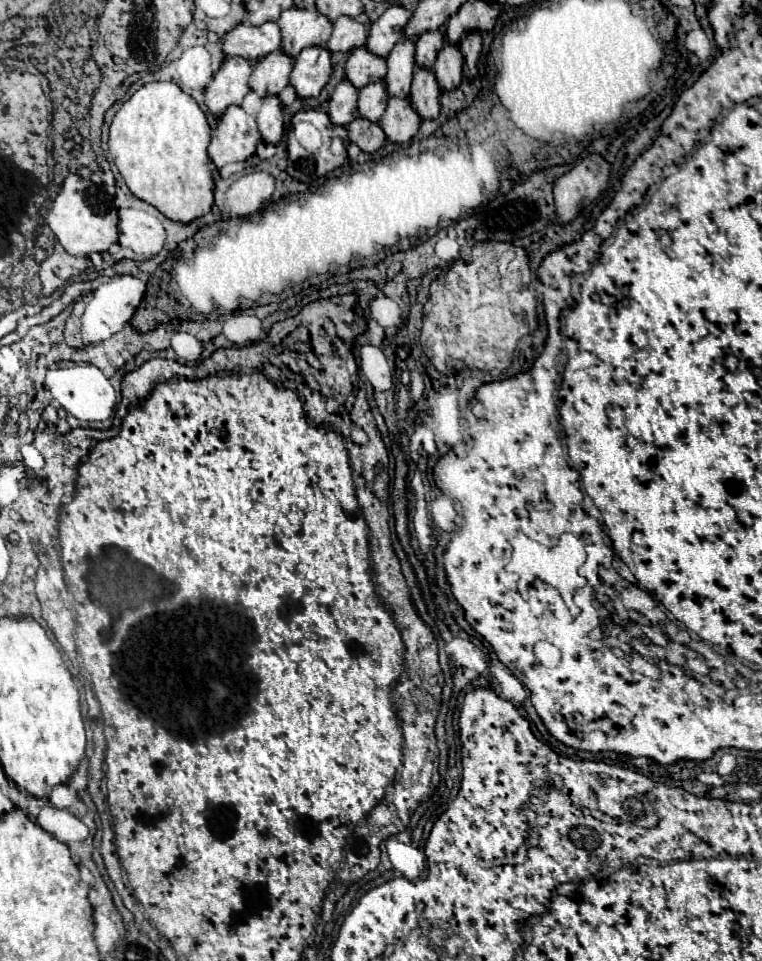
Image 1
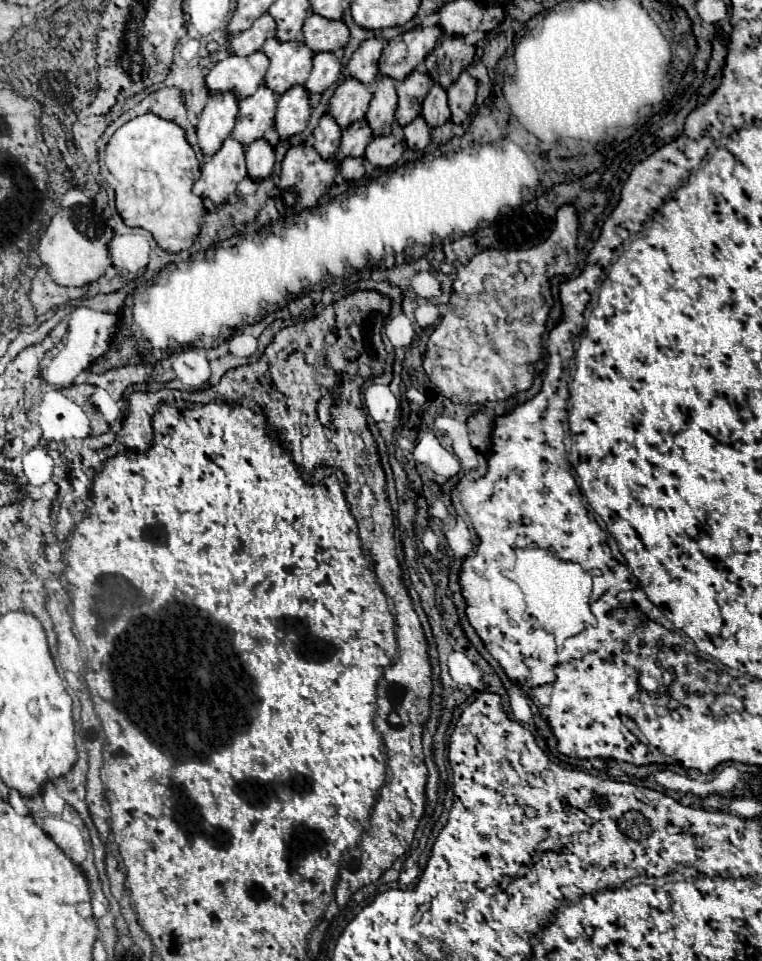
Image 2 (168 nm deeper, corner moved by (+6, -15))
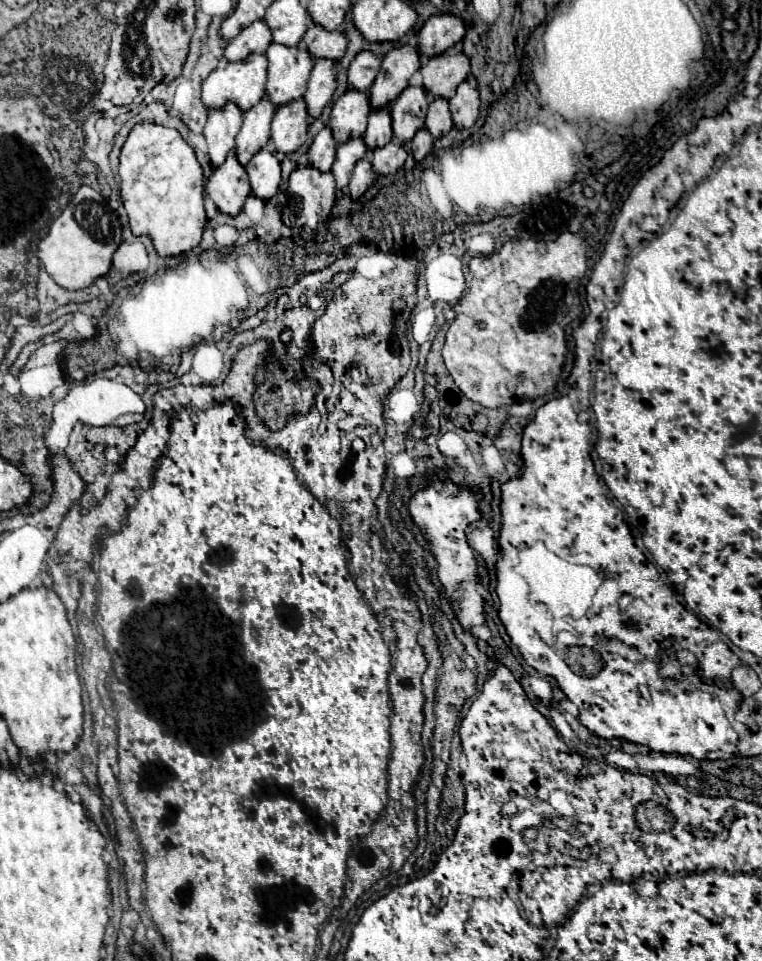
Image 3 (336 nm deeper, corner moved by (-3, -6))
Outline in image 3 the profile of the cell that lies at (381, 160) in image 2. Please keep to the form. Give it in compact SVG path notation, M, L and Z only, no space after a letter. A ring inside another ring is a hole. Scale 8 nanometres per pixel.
M397 141L387 143L387 147L375 147L373 157L371 157L371 165L373 171L379 175L389 175L395 173L407 159L407 151L403 149L403 145L399 145Z

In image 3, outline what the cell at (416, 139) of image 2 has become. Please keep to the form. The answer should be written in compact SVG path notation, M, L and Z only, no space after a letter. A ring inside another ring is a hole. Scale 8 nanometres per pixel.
M423 127L423 129L419 129L417 133L415 133L415 137L413 137L413 141L411 141L411 151L413 151L413 157L415 157L415 161L419 163L429 151L431 151L431 147L433 147L433 139L431 139L431 133Z

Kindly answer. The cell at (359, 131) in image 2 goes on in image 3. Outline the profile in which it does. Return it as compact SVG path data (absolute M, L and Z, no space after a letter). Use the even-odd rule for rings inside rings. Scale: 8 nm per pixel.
M363 137L349 139L347 143L341 143L337 147L337 157L335 157L335 163L331 167L335 181L337 181L337 191L341 191L349 183L351 169L355 167L355 163L359 159L365 157L365 153L367 153L367 145L363 143Z

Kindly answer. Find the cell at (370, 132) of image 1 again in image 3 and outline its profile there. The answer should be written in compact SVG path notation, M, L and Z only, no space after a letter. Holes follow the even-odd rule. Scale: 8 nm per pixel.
M361 159L355 169L353 169L353 175L351 175L351 181L349 181L349 193L351 193L351 199L357 201L365 191L367 187L373 183L375 179L375 173L373 173L373 167L369 163L369 159Z

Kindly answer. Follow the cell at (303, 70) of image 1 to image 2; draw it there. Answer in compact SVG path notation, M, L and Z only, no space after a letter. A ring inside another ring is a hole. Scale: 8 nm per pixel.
M290 88L286 96L278 98L274 128L280 140L288 140L290 136L302 132L310 118L310 98L306 88Z

